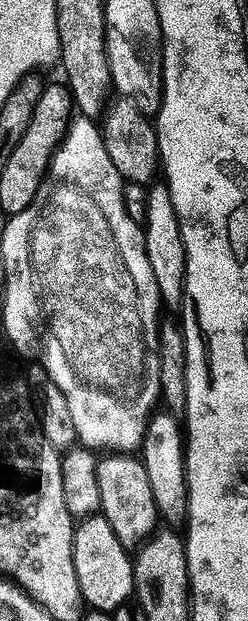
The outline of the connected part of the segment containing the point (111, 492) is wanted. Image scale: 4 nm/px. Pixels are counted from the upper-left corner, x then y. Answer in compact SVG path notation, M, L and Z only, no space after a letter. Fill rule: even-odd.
M110 453L98 460L100 473L101 514L106 516L112 533L120 537L120 545L128 549L137 549L146 542L148 536L159 526L160 518L156 500L152 495L148 470L141 458L130 453Z

